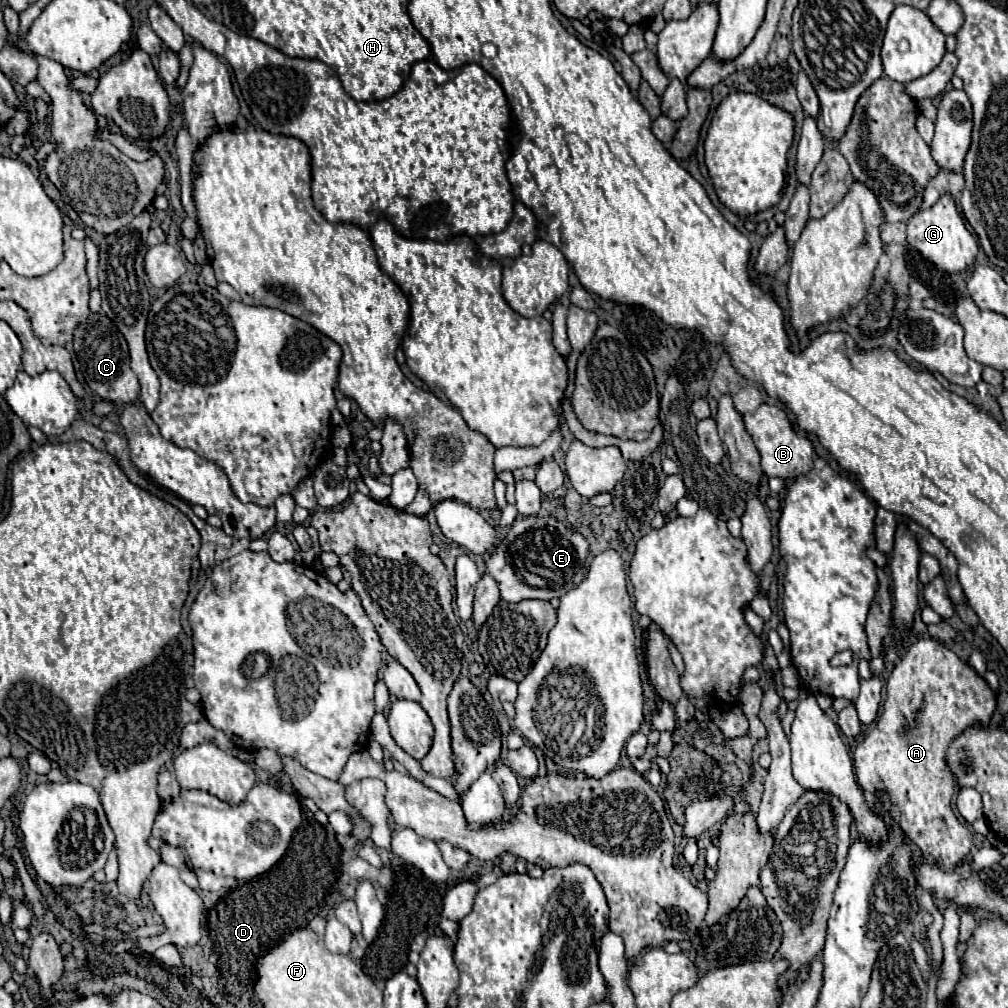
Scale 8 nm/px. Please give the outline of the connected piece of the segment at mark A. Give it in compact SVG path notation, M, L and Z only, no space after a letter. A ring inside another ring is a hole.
M920 639L912 643L896 663L888 677L888 707L882 713L882 735L872 731L854 751L854 773L858 785L870 793L886 793L890 801L890 817L902 827L906 837L922 849L928 859L940 861L944 869L952 869L956 863L968 859L972 847L970 831L956 819L950 799L954 793L954 775L946 763L948 745L970 727L988 727L996 711L996 693L988 683L966 665L956 653L946 649L934 639Z

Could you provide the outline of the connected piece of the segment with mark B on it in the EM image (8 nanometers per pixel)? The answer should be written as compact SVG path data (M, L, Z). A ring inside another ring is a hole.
M762 403L754 413L744 413L746 431L752 435L760 457L762 457L762 471L766 477L780 477L780 479L794 479L800 473L808 473L812 469L812 457L814 457L814 445L806 435L798 435L798 431L792 427L792 421L788 419L786 411Z

